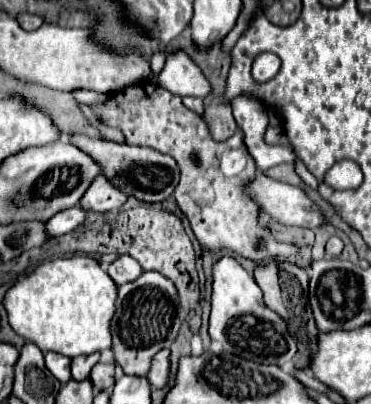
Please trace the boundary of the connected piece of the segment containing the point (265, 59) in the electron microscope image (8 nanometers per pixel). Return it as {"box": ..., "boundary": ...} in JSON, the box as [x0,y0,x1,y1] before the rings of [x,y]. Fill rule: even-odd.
{"box":[252,52,280,82],"boundary":[[[262,52],[260,56],[256,56],[254,64],[252,64],[252,76],[256,82],[266,82],[270,78],[274,78],[280,70],[280,58],[276,54],[268,54]]]}

